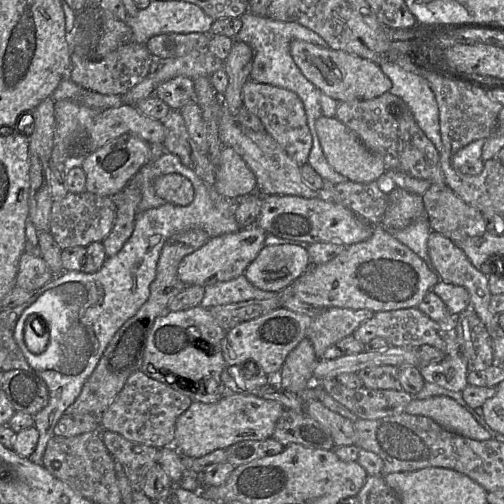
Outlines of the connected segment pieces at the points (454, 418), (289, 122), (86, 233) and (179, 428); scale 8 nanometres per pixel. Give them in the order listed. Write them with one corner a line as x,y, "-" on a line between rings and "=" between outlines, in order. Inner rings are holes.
447,396
413,399
406,407
405,412
410,415
429,417
446,430
470,439
479,441
492,439
490,433
475,420
471,413
458,404
454,399
=
248,79
242,88
243,107
256,115
267,132
299,165
307,163
311,148
312,135
307,125
304,105
299,97
284,88
257,83
=
88,192
68,193
65,197
54,199
50,215
50,233
60,248
88,246
92,242
103,242
111,232
117,212
112,197
99,196
=
228,393
215,403
193,401
176,422
173,446
181,455
197,459
241,441
265,440
272,437
284,410
281,403
254,394

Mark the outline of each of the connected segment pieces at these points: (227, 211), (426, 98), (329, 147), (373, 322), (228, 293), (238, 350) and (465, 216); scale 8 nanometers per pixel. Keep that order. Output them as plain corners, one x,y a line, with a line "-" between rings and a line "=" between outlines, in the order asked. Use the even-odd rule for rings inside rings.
168,152
164,153
157,160
144,165
130,179
127,185
112,197
115,197
117,200
121,200
119,197
120,194
127,193
131,189
140,189
141,200
137,205
137,217
133,233
123,245
122,249
116,255
108,257
103,266
97,272
85,273
80,270
64,271
63,273
54,276
51,281
40,289
29,291
34,292
34,296
26,304
27,306
15,325
13,333
14,339
28,364
31,366
31,369
33,371
53,370
55,373
52,373
51,376
60,377
53,378
54,382
51,382
55,383
56,391
49,392
48,406
51,413
45,414
44,420
45,425
48,424
48,427
47,429
43,429
44,435
42,435
35,451
29,457
29,459
35,464
42,465
42,459
47,443
52,438
50,437
50,423
61,412
64,414
64,400
66,400
65,407
71,404
71,396
74,396
75,402
80,395
85,382
97,367
100,358
116,332
127,320
133,317
148,300
150,295
150,285
156,277
158,260
166,241
171,236
191,228
201,228
205,230
211,238
218,237
226,233
233,233
240,229
235,218
235,210
238,203
221,196
215,190
214,186
207,185
191,168
182,164
179,157
174,154
-
170,173
180,174
192,182
195,190
195,197
189,205
179,206
168,203
156,195
154,189
155,180
162,175
-
28,319
31,320
32,323
38,322
37,327
39,328
39,334
45,334
49,331
49,342
45,350
40,354
31,353
25,345
24,328
=
393,62
378,65
391,80
389,93
401,98
409,107
419,128
440,151
442,148
438,104
427,80
417,71
407,71
=
321,116
315,126
324,155
337,173
356,183
378,181
386,173
382,157
368,150
359,138
336,117
=
417,307
376,312
371,319
363,322
352,335
363,344
367,344
376,337
381,337
387,340
390,346
420,348
423,345
430,345
448,357
460,355
455,329
443,330
437,322
430,319
=
244,274
229,281
218,281
205,286
201,306
211,308
218,305
247,300
262,300
277,296
278,292
265,291
251,284
=
279,307
257,318
239,323
229,330
221,342
221,351
227,366
239,365
258,369
268,376
280,371
288,354
308,337
313,318
285,307
=
432,184
422,200
432,231
453,242
481,236
487,231
482,213
465,203
447,185

